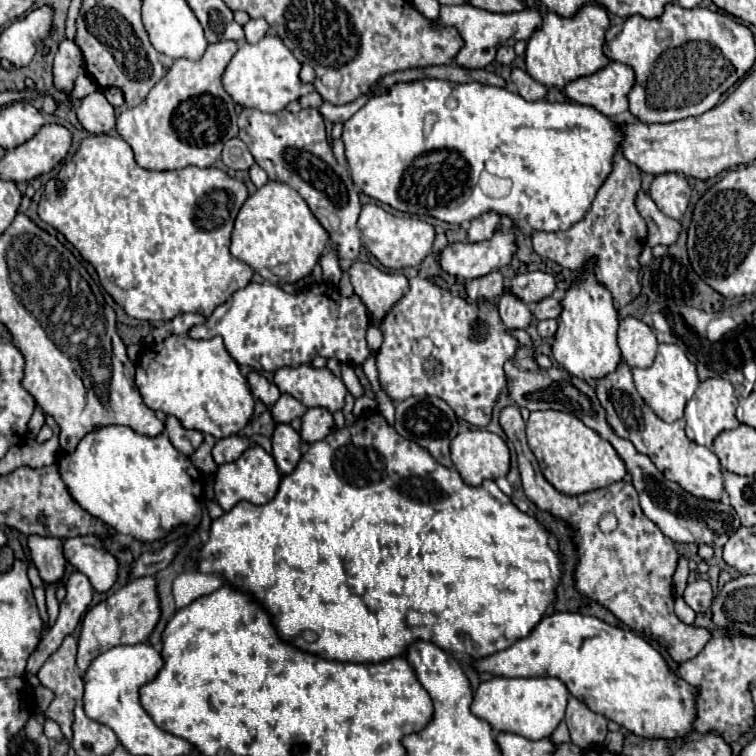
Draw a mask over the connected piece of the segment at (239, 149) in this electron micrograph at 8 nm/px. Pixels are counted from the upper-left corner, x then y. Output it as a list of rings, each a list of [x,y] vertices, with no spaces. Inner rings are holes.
[[[231,138],[223,144],[221,160],[233,170],[249,170],[251,164],[255,162],[251,152],[247,150],[247,146],[239,138]]]

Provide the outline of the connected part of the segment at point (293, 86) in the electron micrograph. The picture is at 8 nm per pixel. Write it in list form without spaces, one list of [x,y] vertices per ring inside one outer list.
[[[265,36],[257,44],[243,42],[239,46],[221,76],[221,84],[235,104],[257,108],[261,112],[279,112],[289,102],[299,100],[299,96],[314,91],[313,84],[303,84],[299,80],[299,70],[301,64],[295,60],[291,50],[277,36]]]

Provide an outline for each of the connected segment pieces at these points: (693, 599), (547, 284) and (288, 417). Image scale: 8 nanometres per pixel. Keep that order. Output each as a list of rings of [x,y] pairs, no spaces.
[[[695,580],[695,582],[689,582],[685,592],[683,592],[683,598],[685,602],[699,614],[699,612],[707,612],[709,606],[711,606],[711,596],[713,596],[713,590],[711,590],[711,584],[707,580]]]
[[[525,272],[511,280],[511,292],[515,292],[515,296],[519,296],[525,304],[541,302],[543,298],[551,296],[553,290],[555,278],[547,272]]]
[[[281,394],[279,400],[271,406],[273,420],[279,424],[289,424],[293,418],[299,418],[307,408],[295,400],[291,394]]]

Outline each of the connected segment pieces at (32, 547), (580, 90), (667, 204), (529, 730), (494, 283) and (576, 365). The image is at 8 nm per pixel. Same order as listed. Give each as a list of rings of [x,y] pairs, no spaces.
[[[29,536],[27,540],[31,560],[35,562],[45,584],[57,582],[65,574],[65,558],[63,558],[63,540],[47,538],[47,536]]]
[[[609,62],[591,76],[577,78],[565,86],[565,94],[577,102],[593,106],[605,116],[619,116],[627,112],[627,94],[635,84],[633,68],[621,62]]]
[[[659,174],[651,182],[649,194],[663,214],[681,220],[689,206],[691,188],[681,174]]]
[[[495,676],[479,684],[471,712],[489,722],[495,732],[513,732],[529,740],[549,738],[565,716],[569,690],[559,678],[503,678]]]
[[[493,270],[481,278],[475,278],[467,284],[467,297],[471,302],[477,300],[491,300],[503,294],[503,276],[499,274],[499,270]]]
[[[593,262],[585,268],[579,282],[567,290],[561,302],[563,312],[559,316],[559,330],[553,342],[553,356],[557,364],[571,376],[577,376],[585,382],[605,378],[621,364],[621,352],[617,346],[617,310],[613,306],[611,292],[595,280],[591,268]]]

